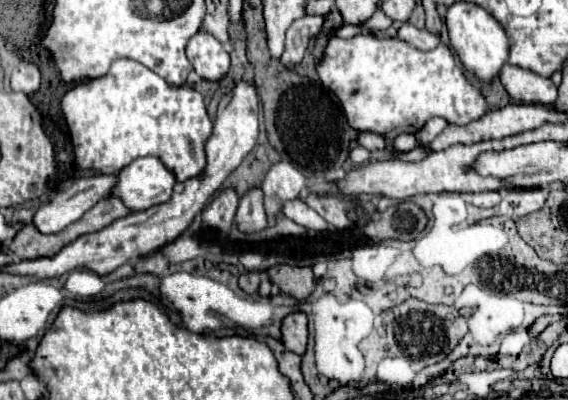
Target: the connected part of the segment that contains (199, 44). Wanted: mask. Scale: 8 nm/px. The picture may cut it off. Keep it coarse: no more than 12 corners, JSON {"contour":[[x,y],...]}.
{"contour":[[199,29],[187,43],[187,59],[207,81],[227,75],[229,53]]}

